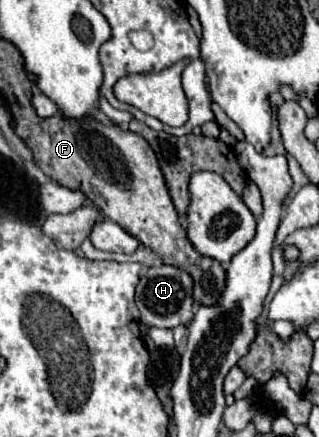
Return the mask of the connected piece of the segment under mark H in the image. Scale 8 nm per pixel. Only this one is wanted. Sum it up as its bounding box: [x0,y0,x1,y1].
[135,265,193,329]

